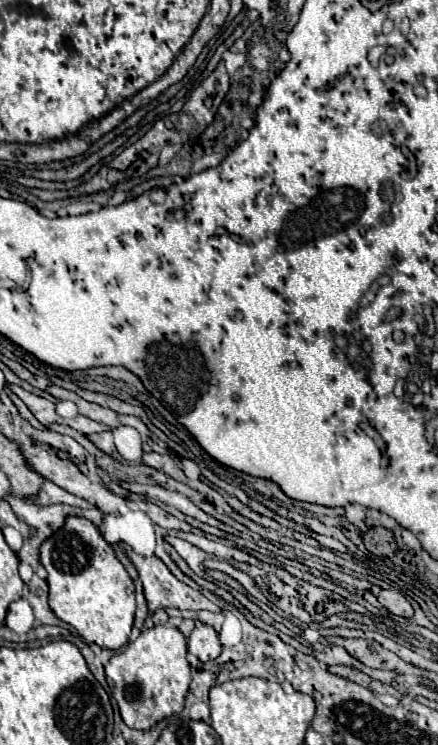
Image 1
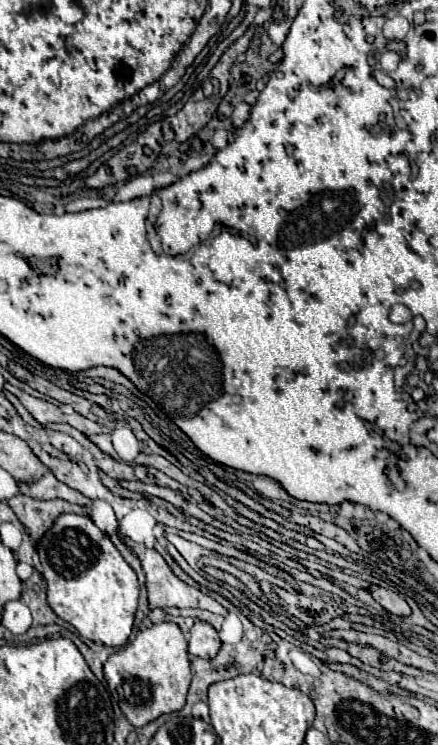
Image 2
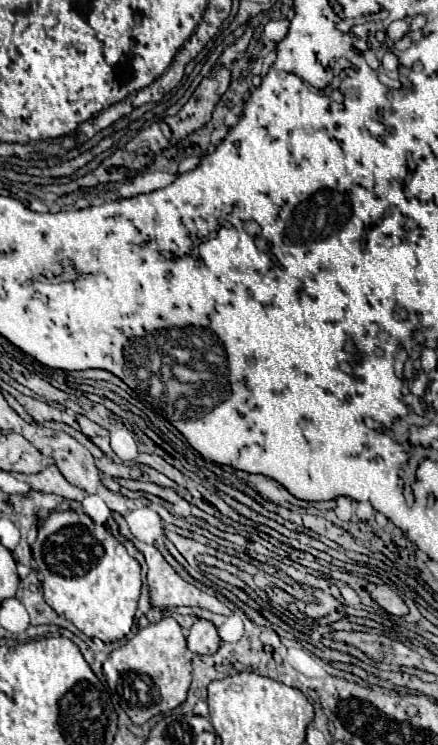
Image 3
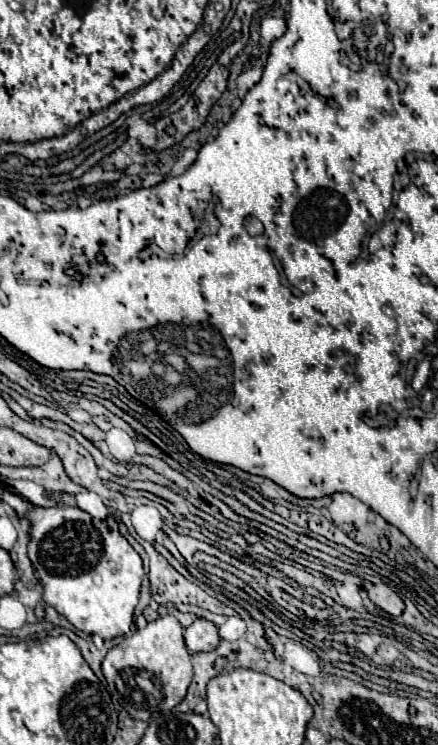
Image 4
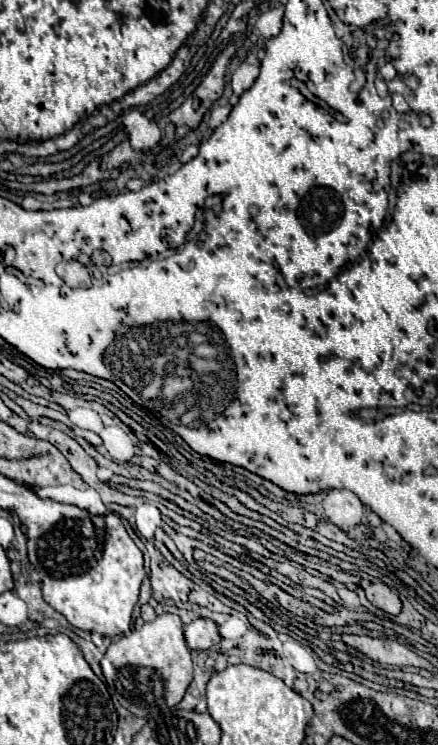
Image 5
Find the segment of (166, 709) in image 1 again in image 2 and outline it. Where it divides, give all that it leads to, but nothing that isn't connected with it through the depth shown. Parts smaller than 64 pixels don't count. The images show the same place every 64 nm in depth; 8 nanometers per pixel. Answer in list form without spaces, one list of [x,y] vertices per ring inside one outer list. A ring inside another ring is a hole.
[[[160,622],[150,628],[144,628],[136,634],[134,640],[118,648],[104,664],[104,678],[108,682],[108,688],[112,696],[118,700],[120,710],[126,714],[128,722],[136,728],[146,726],[154,718],[180,710],[186,704],[186,692],[190,688],[192,672],[190,672],[190,656],[188,656],[188,642],[182,636],[182,630],[174,622]]]

